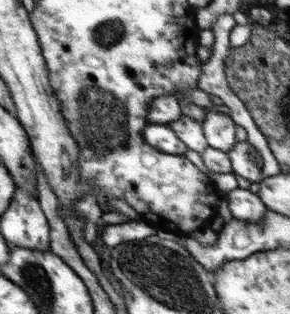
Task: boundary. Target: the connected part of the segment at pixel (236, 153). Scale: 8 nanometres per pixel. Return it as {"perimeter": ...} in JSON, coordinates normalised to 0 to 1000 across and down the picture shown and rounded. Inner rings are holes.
{"perimeter":[[[859,449],[824,452],[783,484],[797,513],[800,548],[852,573],[900,580],[907,506],[893,481]]]}

